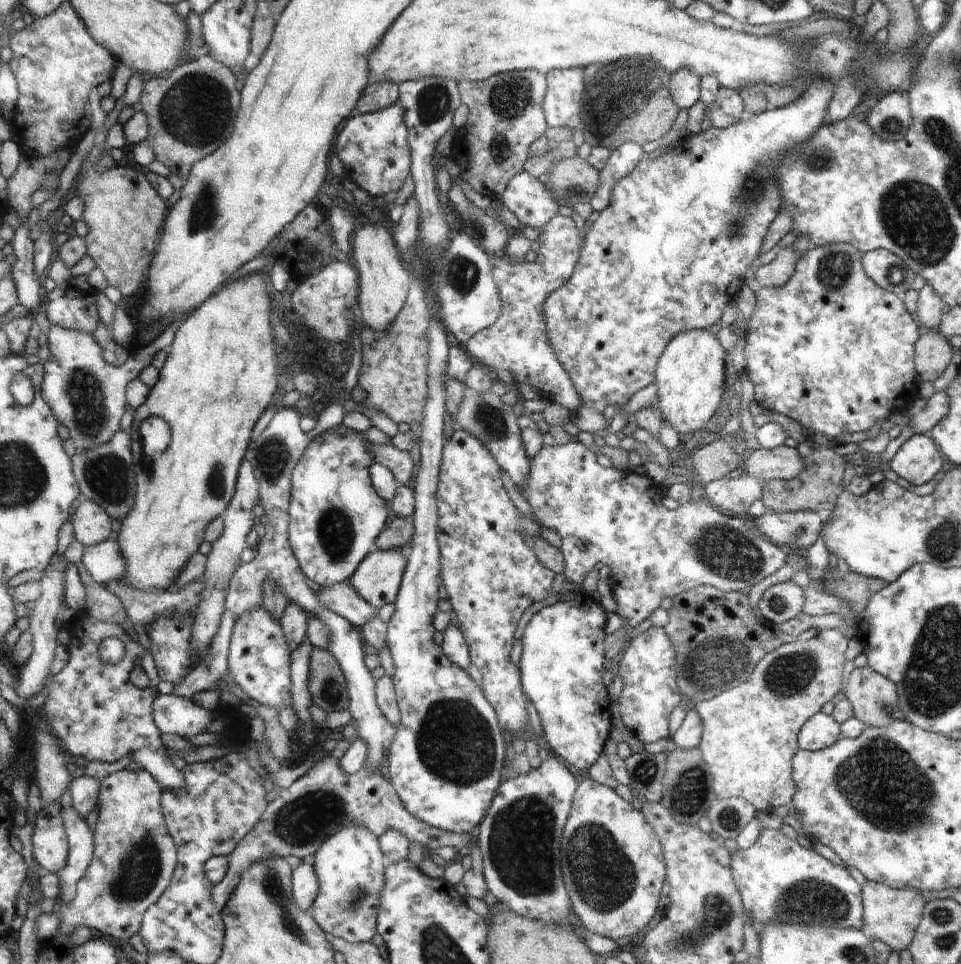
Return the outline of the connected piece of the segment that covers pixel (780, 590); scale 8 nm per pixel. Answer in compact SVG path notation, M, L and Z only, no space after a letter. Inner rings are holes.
M783 581L764 590L756 611L765 621L778 625L797 617L804 605L802 588L792 581Z

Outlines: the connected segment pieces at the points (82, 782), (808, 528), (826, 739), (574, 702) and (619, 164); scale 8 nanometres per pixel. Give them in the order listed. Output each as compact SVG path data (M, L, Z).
M78 773L70 786L73 808L80 814L87 816L101 802L101 784L96 778Z
M808 510L790 513L768 511L752 520L770 542L782 545L786 552L794 554L802 548L810 548L825 526L817 511Z
M821 711L806 722L806 730L802 730L802 749L817 752L832 747L840 738L841 725L832 716Z
M568 599L543 608L528 622L522 640L522 687L536 706L543 735L552 754L562 758L574 768L588 770L598 760L606 738L610 736L611 700L604 688L604 624L606 614L598 600L588 600L588 606L572 606Z
M633 141L624 142L617 150L611 152L608 163L600 172L601 187L597 190L593 201L592 211L601 212L608 207L612 186L625 178L643 160L646 153L642 145Z

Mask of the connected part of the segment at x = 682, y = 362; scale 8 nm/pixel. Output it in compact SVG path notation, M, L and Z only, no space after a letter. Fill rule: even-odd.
M686 330L682 332L682 338L674 338L670 342L670 350L662 354L662 362L658 362L658 389L657 406L667 423L680 436L685 433L694 433L698 430L705 429L706 422L710 416L716 412L720 406L720 398L724 392L724 356L727 351L721 346L720 340L708 330Z

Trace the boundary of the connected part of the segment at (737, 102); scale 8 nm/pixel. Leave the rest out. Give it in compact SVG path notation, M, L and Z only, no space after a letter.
M721 88L715 104L711 107L709 117L712 126L716 129L724 129L738 123L744 114L745 109L739 92Z

